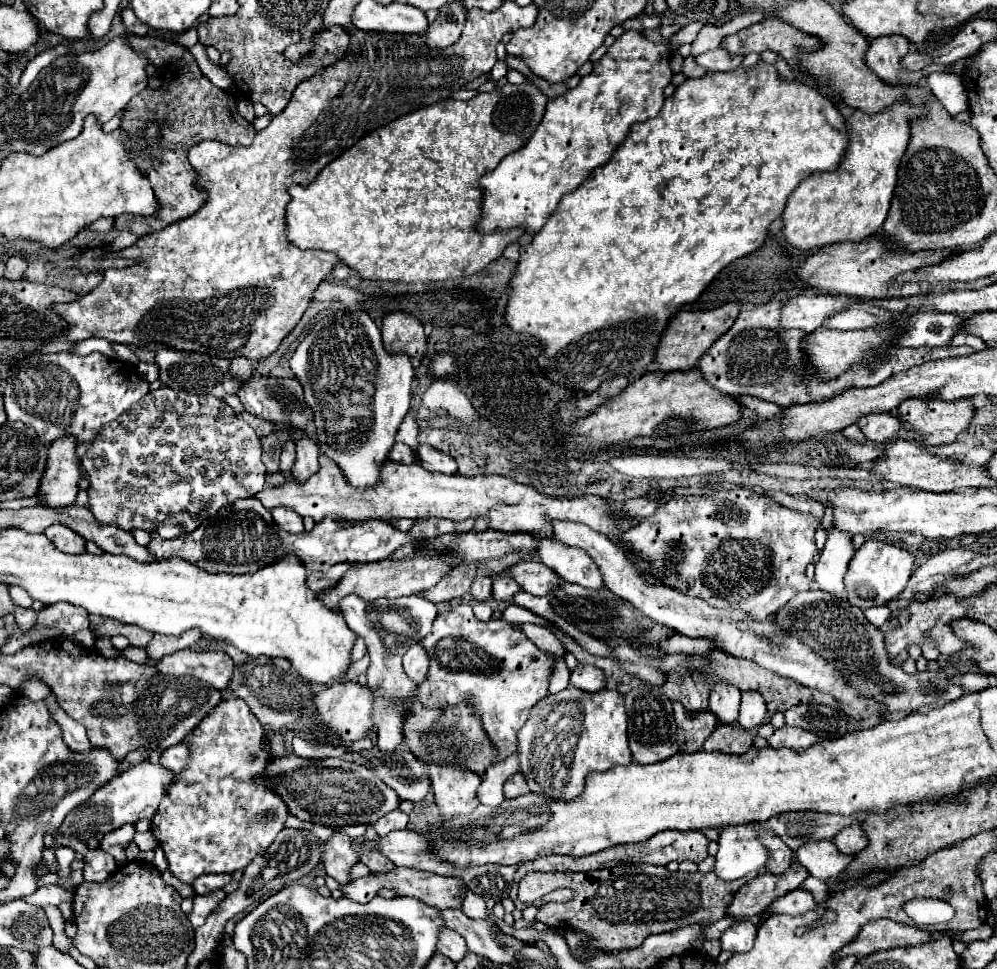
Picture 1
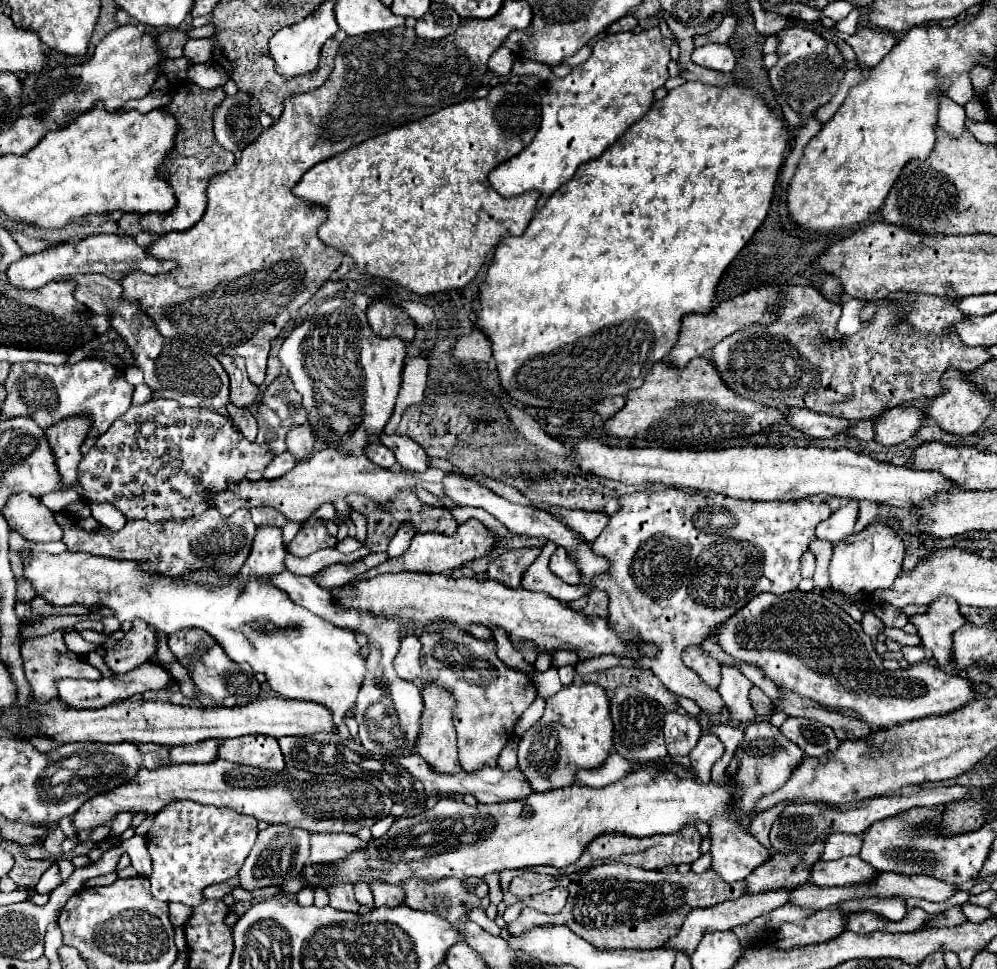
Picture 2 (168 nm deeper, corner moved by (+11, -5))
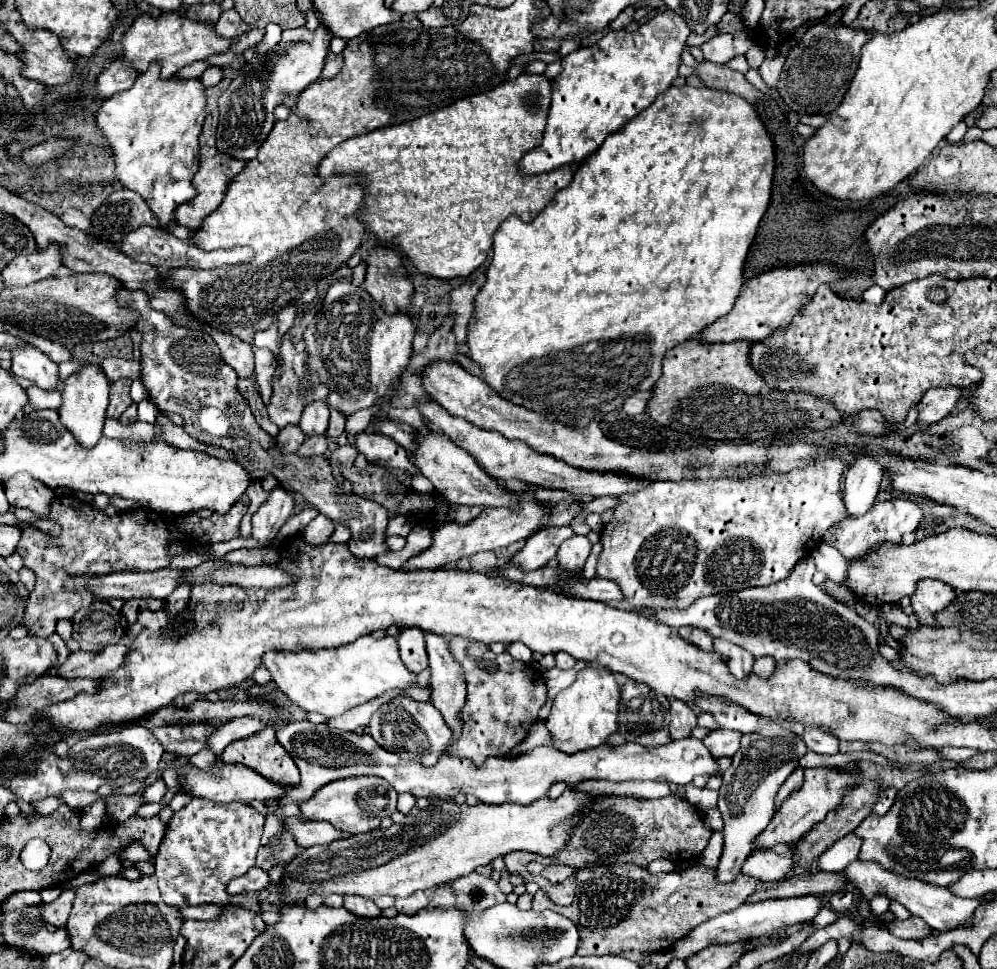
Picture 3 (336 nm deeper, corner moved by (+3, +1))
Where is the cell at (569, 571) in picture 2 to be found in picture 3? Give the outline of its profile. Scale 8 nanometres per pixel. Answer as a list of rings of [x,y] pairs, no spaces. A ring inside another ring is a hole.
[[[571,536],[557,550],[557,564],[561,570],[573,576],[583,570],[583,564],[591,552],[591,542],[587,536]]]

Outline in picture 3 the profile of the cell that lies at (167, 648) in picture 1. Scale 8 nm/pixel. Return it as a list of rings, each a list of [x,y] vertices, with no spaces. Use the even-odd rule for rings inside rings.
[[[123,634],[117,644],[105,646],[103,650],[73,652],[63,666],[51,668],[49,674],[63,678],[103,678],[107,672],[117,670],[123,664],[127,650],[131,650],[131,642],[135,642],[135,638],[131,638],[131,634]]]

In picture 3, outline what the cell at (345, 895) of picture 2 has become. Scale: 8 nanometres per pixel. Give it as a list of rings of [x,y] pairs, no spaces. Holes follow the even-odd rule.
[[[345,898],[343,906],[349,912],[353,912],[357,916],[365,916],[365,918],[375,918],[381,914],[381,910],[375,906],[375,902],[367,900],[367,898]]]

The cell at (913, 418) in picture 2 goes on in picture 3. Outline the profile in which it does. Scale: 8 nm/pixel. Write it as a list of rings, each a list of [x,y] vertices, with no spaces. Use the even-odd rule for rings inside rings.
[[[931,388],[923,394],[923,400],[917,404],[917,424],[919,426],[931,426],[945,418],[955,404],[965,396],[959,388]]]

